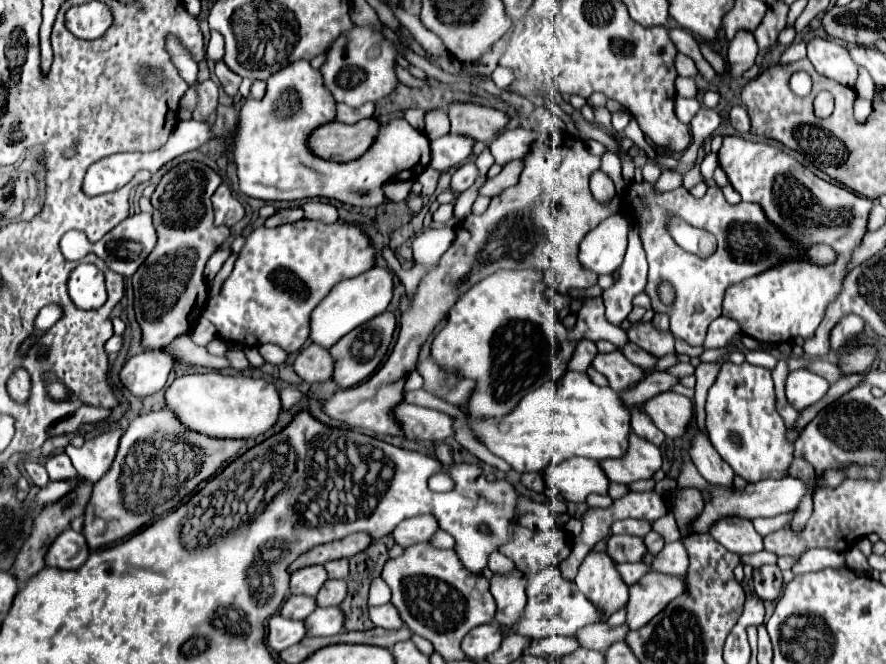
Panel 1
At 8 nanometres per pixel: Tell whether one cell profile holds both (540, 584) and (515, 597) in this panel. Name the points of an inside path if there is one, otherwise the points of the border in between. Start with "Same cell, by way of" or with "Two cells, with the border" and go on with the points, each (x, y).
Two cells, with the border (514, 625), (516, 625), (516, 623), (520, 621), (521, 614), (524, 613), (525, 604), (527, 603), (526, 589), (528, 588), (529, 578)

